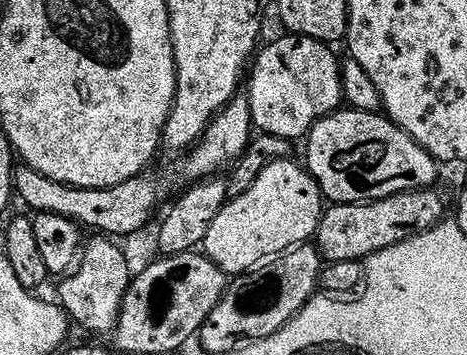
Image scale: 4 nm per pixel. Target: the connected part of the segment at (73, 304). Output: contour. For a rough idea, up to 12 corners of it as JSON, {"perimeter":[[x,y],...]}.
{"perimeter":[[112,240],[84,246],[59,287],[68,318],[118,326],[131,263]]}

